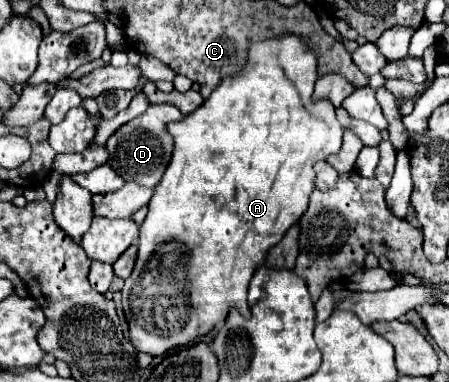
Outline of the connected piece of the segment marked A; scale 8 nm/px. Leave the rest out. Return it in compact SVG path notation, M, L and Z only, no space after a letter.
M283 36L283 40L267 40L251 46L249 52L251 60L243 72L231 80L223 80L219 88L189 116L185 116L179 122L169 124L169 132L175 140L173 156L169 162L169 168L165 170L161 182L157 184L157 190L153 198L149 200L149 214L145 222L141 224L141 234L139 234L139 254L135 268L131 276L125 280L125 286L121 288L121 300L123 300L123 312L127 318L129 326L129 336L139 352L147 352L151 356L161 356L171 348L187 346L209 334L217 322L223 322L229 312L235 308L239 310L241 316L249 318L249 306L247 306L247 286L259 266L265 264L269 248L273 248L285 232L303 216L307 210L307 200L309 194L315 190L315 172L313 164L319 160L325 160L327 154L335 154L341 148L341 136L343 128L335 116L335 106L329 100L313 100L313 86L317 76L317 60L315 54L301 44L297 36Z

